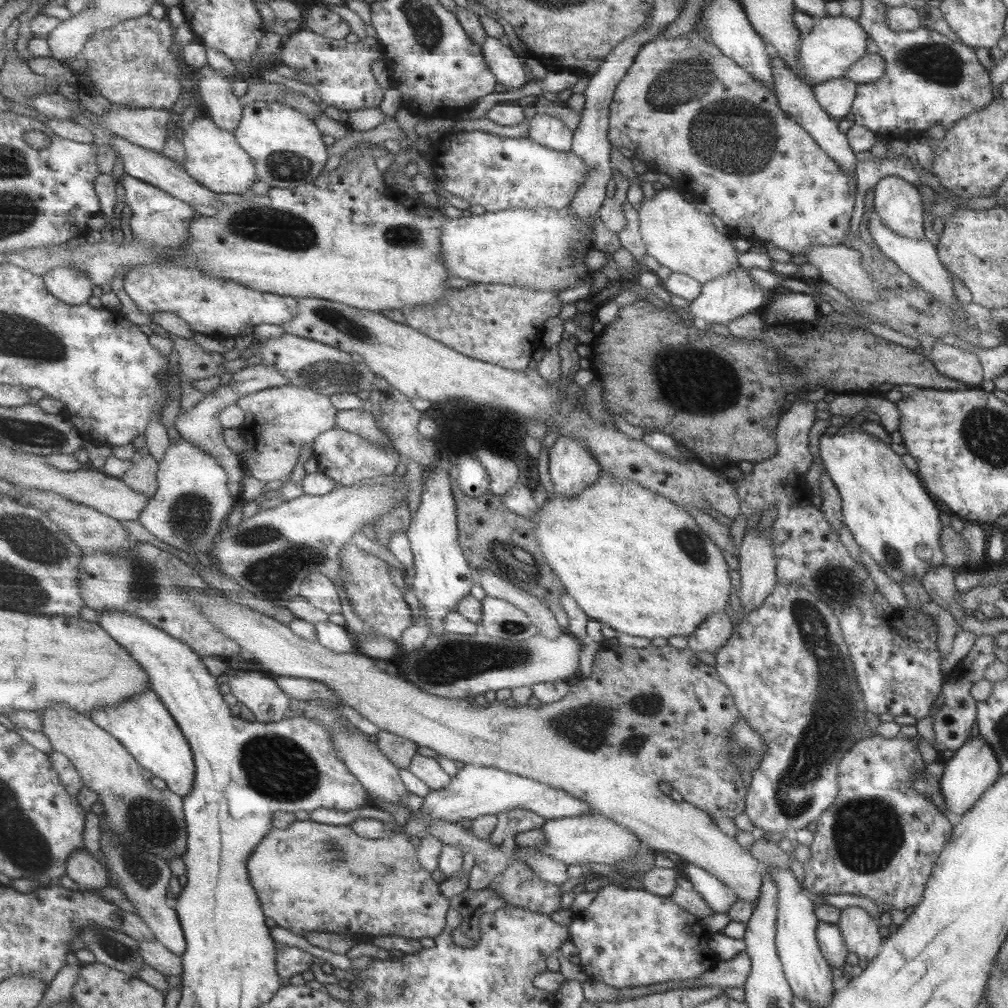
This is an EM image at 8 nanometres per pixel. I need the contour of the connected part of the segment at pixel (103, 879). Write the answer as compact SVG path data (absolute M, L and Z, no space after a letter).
M86 848L71 854L67 863L67 875L86 889L101 889L110 885L108 868Z

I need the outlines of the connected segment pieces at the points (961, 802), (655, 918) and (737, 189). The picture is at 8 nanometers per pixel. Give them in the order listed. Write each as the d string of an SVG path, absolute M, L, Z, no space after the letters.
M980 736L968 738L943 764L944 769L938 781L938 789L944 807L957 816L965 814L1000 775L999 763L993 750Z
M608 882L597 890L586 908L574 914L567 926L569 941L578 949L579 966L588 980L614 989L695 979L720 962L708 945L711 933L700 916L689 914L671 897L657 896L643 889L624 889Z
M693 32L685 36L665 40L659 37L652 42L643 44L636 52L633 62L628 66L625 76L616 84L615 92L609 104L608 139L614 148L628 148L633 157L644 162L651 172L661 172L676 180L685 188L685 192L692 194L698 203L706 204L712 214L718 216L727 226L728 235L743 236L756 247L760 244L771 243L790 255L804 254L813 245L837 245L843 241L848 232L849 218L853 212L853 199L856 185L853 176L847 176L831 157L803 130L799 124L791 120L778 106L776 95L754 78L751 78L743 68L725 56L709 40L699 39Z

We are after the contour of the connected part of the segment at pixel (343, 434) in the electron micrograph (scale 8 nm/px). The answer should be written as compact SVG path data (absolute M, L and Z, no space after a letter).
M337 426L323 432L315 440L314 455L318 461L319 471L327 474L339 486L354 486L371 478L393 476L398 464L397 454L391 448L379 446L377 442L369 442L356 432Z

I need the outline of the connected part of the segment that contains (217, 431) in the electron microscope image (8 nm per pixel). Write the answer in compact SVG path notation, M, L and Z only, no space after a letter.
M221 385L215 390L211 390L204 397L202 401L199 401L195 406L187 411L179 411L177 414L175 427L180 433L180 437L191 441L193 445L203 449L203 451L211 454L219 461L219 465L227 470L230 474L230 480L227 480L227 486L229 486L229 492L237 499L239 494L241 494L243 487L243 473L245 473L245 468L243 467L243 462L239 462L239 458L235 456L235 452L229 448L227 442L225 441L225 427L220 421L220 414L229 406L238 404L240 399L240 394L238 390L233 385Z

